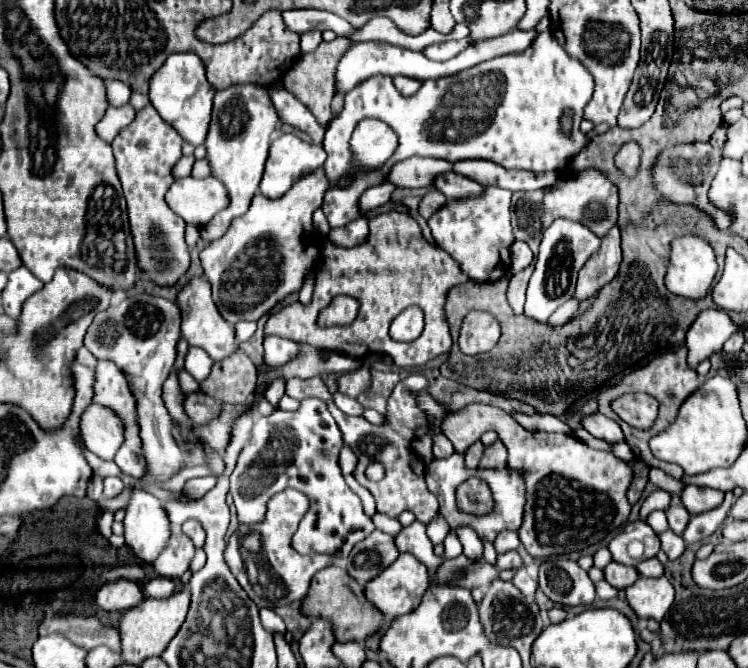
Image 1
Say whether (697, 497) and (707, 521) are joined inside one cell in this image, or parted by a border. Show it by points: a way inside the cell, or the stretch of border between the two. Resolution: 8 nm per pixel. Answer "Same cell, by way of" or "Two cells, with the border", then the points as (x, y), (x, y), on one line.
Two cells, with the border (691, 515), (701, 514), (702, 512), (707, 512), (712, 508), (717, 508), (724, 501), (725, 493)

